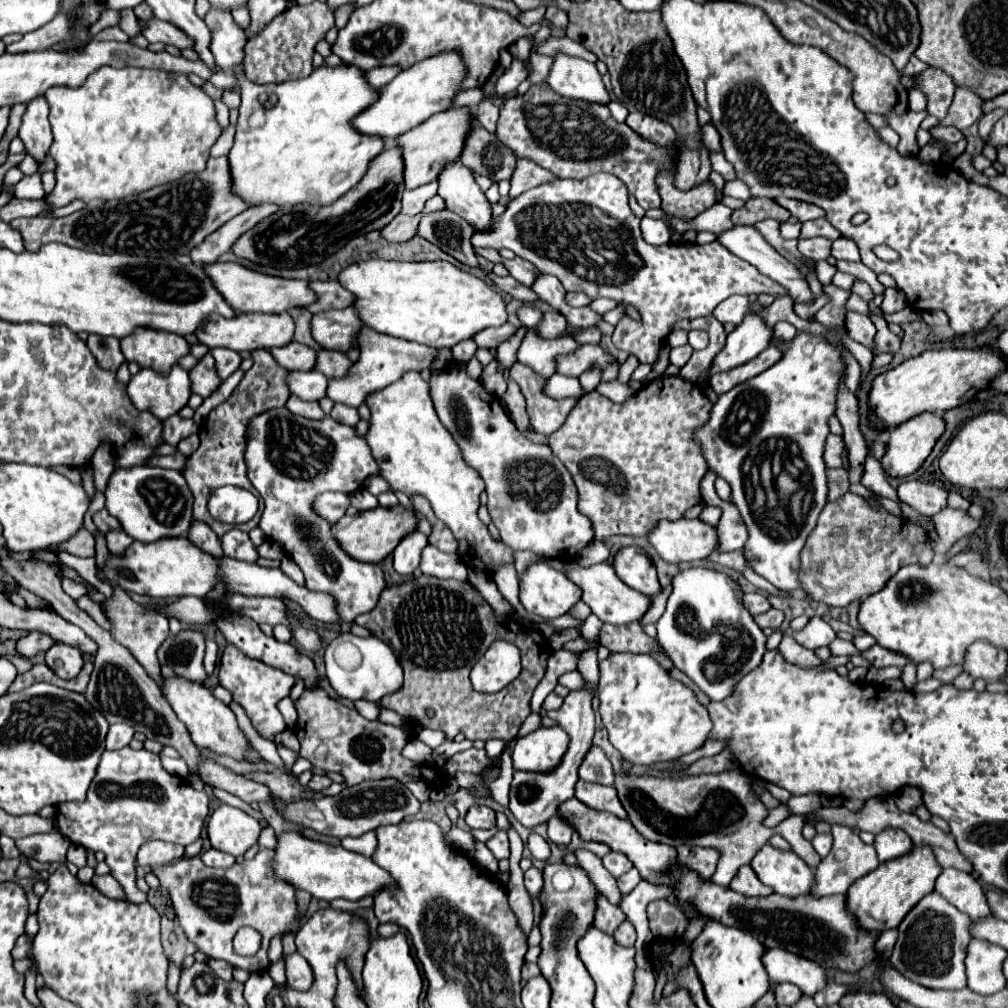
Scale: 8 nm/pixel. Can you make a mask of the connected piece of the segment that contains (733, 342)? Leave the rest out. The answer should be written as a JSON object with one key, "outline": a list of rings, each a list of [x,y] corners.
{"outline":[[[746,315],[740,325],[728,335],[726,347],[714,357],[712,361],[712,375],[716,371],[728,371],[732,367],[738,367],[750,359],[754,359],[758,353],[762,353],[768,343],[772,341],[774,329],[766,325],[766,321],[760,315]]]}

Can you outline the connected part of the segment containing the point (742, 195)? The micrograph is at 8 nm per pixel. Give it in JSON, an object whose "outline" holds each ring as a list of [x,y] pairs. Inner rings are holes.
{"outline":[[[730,181],[730,183],[726,183],[726,187],[724,187],[724,195],[736,197],[736,199],[744,199],[744,201],[748,201],[748,199],[752,197],[748,185],[742,183],[742,181]]]}

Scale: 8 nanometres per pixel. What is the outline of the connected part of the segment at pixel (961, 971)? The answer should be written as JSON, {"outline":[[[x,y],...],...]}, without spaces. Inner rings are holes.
{"outline":[[[926,895],[900,923],[898,941],[890,963],[898,969],[906,979],[928,987],[928,989],[948,989],[958,991],[966,987],[966,967],[964,957],[968,949],[968,915],[952,907],[940,895]]]}

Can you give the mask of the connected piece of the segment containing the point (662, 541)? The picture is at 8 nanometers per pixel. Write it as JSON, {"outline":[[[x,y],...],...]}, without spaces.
{"outline":[[[662,519],[648,533],[648,541],[666,563],[694,563],[706,559],[716,549],[716,529],[708,523],[702,523],[700,519]]]}

